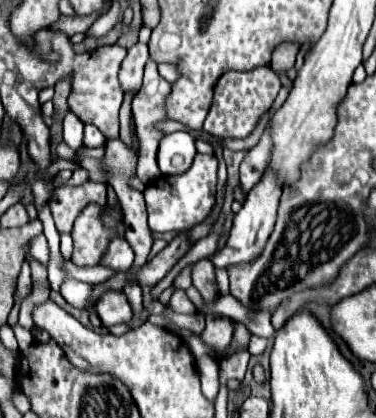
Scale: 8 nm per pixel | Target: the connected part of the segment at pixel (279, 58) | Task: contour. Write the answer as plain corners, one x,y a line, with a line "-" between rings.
283,43
273,51
271,69
277,73
277,77
281,77
281,85
287,89
291,89
293,81
285,73
295,65
295,55
297,55
297,47
293,43

